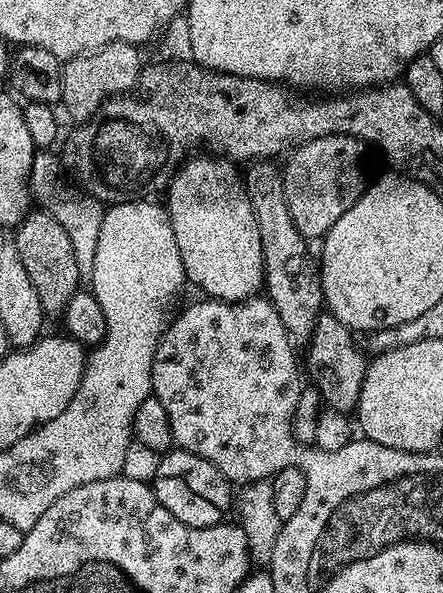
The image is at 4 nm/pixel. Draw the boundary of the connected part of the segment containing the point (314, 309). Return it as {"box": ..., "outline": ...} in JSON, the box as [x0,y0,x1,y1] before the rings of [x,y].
{"box":[243,161,325,348],"outline":[[[253,161],[244,168],[243,178],[247,197],[251,197],[251,209],[255,209],[255,221],[259,224],[259,237],[263,241],[263,261],[265,262],[265,286],[264,294],[270,303],[273,303],[276,313],[283,321],[283,328],[287,331],[287,337],[293,343],[294,348],[308,348],[309,340],[313,337],[313,330],[317,324],[317,318],[323,314],[325,294],[321,288],[321,268],[318,260],[309,252],[310,244],[304,235],[299,233],[295,221],[291,217],[291,209],[287,209],[287,197],[285,196],[285,180],[280,166],[276,167],[273,161]]]}

